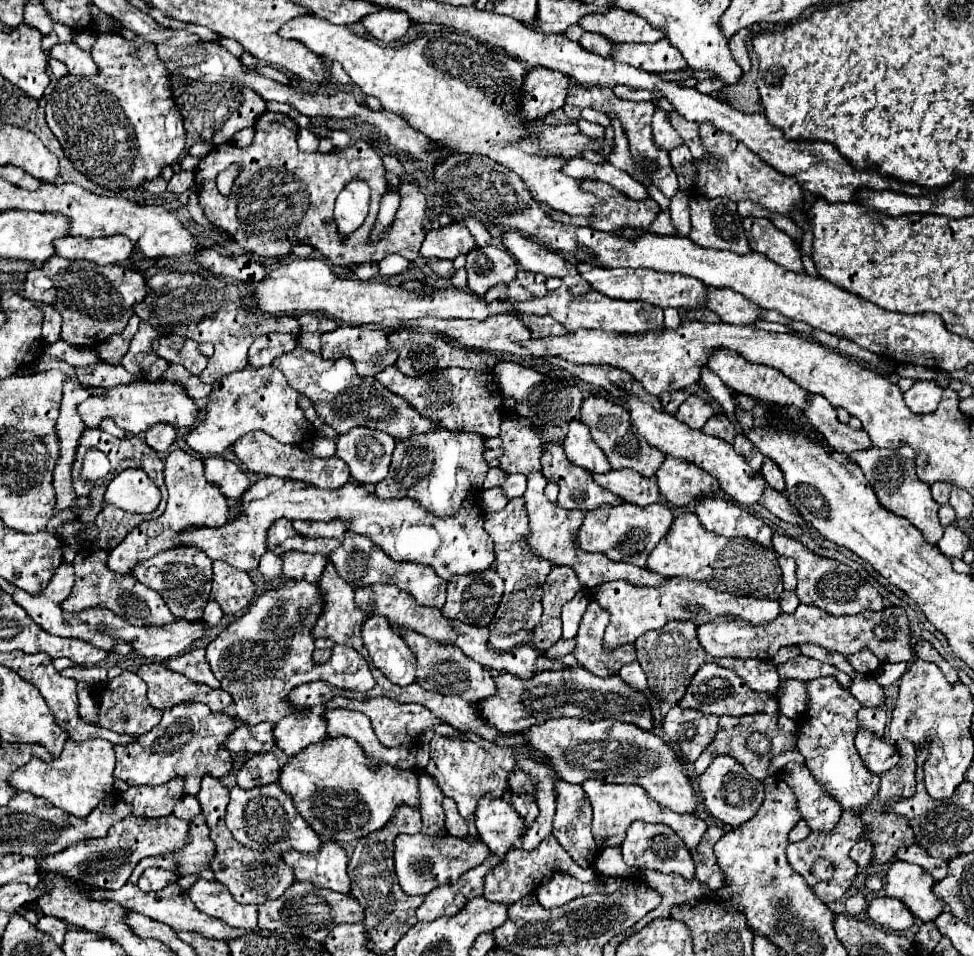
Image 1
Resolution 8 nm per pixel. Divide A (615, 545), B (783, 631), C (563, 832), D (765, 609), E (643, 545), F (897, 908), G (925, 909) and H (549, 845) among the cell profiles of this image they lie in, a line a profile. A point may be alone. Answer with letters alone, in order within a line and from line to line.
A E
B
C
D
F
G
H

